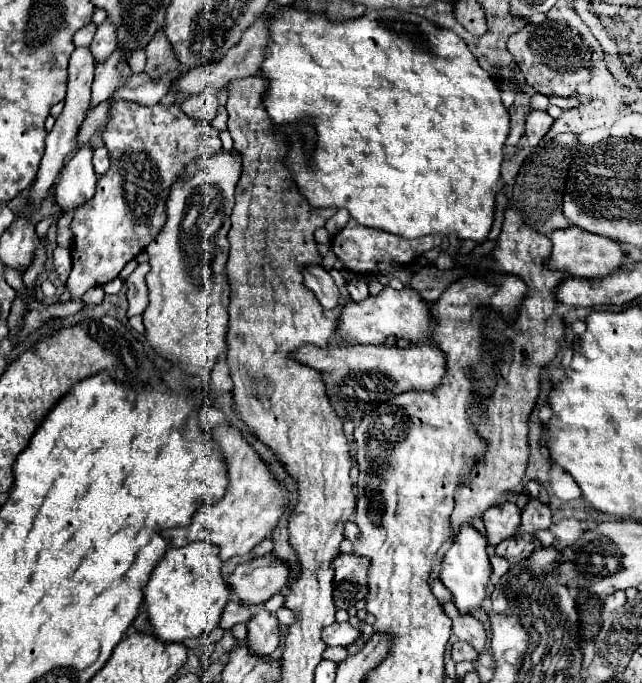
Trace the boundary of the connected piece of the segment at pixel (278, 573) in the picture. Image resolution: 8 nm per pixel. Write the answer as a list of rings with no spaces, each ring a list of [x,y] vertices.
[[[273,555],[257,557],[249,563],[241,563],[227,577],[231,593],[243,605],[259,605],[279,593],[291,581],[289,567]]]

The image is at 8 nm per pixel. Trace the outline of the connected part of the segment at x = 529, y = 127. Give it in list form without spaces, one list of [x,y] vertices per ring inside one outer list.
[[[531,111],[527,115],[527,125],[525,125],[525,141],[531,147],[537,147],[539,141],[545,137],[545,133],[551,129],[553,119],[547,115],[547,111]]]

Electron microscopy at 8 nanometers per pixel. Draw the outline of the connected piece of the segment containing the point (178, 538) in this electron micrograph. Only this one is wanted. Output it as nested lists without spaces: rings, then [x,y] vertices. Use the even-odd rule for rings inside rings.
[[[219,425],[211,431],[211,437],[215,445],[221,449],[221,457],[227,465],[227,491],[217,505],[201,505],[193,515],[191,525],[167,529],[163,531],[163,535],[173,547],[183,547],[193,541],[205,541],[209,545],[215,545],[219,547],[221,561],[227,561],[235,555],[249,553],[257,543],[271,535],[279,517],[285,511],[287,491],[273,479],[265,463],[247,445],[247,441],[241,437],[237,429],[229,425]]]

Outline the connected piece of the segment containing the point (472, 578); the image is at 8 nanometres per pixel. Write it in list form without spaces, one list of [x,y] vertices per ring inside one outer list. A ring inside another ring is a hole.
[[[461,525],[451,547],[445,551],[439,573],[441,583],[451,591],[453,601],[461,613],[469,613],[471,607],[479,607],[483,603],[483,599],[487,597],[485,585],[489,577],[491,577],[491,565],[487,555],[487,539],[473,525]]]

